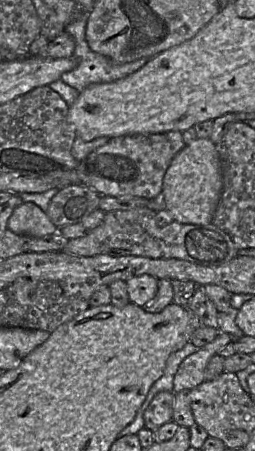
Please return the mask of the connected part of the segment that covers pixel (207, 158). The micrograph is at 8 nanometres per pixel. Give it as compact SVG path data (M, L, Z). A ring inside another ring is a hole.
M197 138L172 159L163 178L161 199L164 208L181 224L212 223L221 198L223 180L216 145L210 138Z

